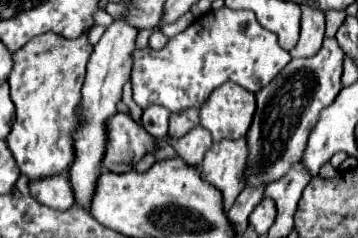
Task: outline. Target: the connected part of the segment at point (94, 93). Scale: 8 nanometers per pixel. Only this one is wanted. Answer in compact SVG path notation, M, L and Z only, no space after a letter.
M116 19L106 29L106 33L98 41L98 45L94 47L94 53L92 53L90 63L88 63L86 81L84 81L84 87L82 87L82 105L80 105L80 111L84 115L84 125L74 133L76 157L74 157L74 163L68 169L76 203L80 203L84 209L88 209L88 205L92 201L94 183L96 183L96 177L100 173L100 161L102 161L104 147L106 147L104 121L110 115L116 113L116 103L120 101L122 87L124 87L124 83L128 81L128 75L130 75L130 67L132 67L132 57L130 55L134 51L136 33L138 31L132 25L128 25L122 19Z

